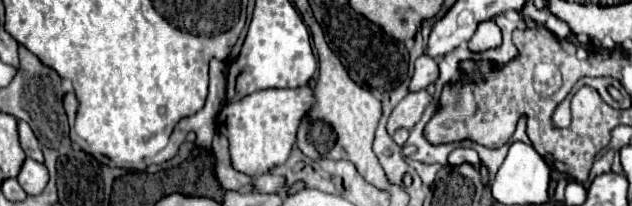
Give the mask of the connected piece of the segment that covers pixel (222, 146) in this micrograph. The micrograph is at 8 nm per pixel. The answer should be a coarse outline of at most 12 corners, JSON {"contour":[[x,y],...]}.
{"contour":[[216,134],[212,150],[222,188],[240,190],[252,182],[232,168],[226,136]]}

